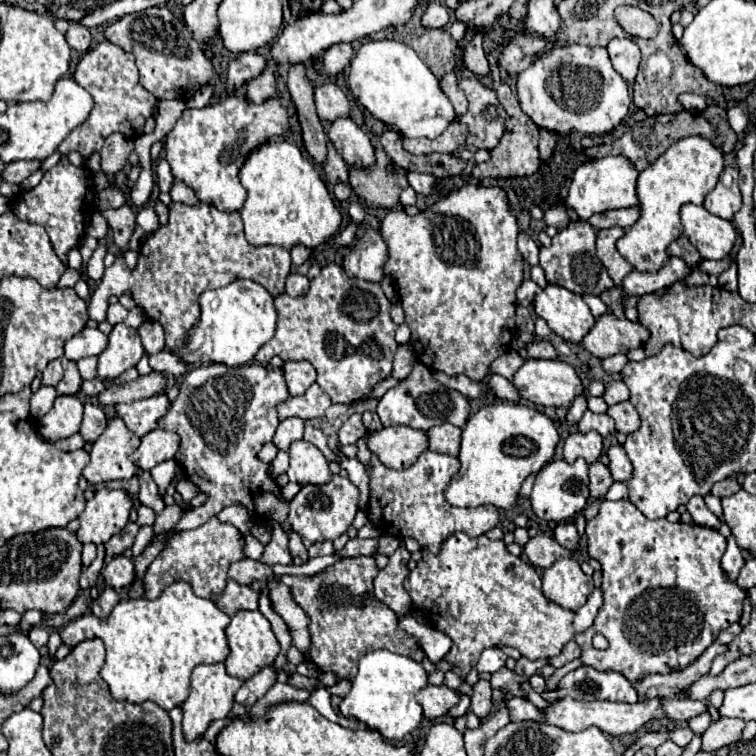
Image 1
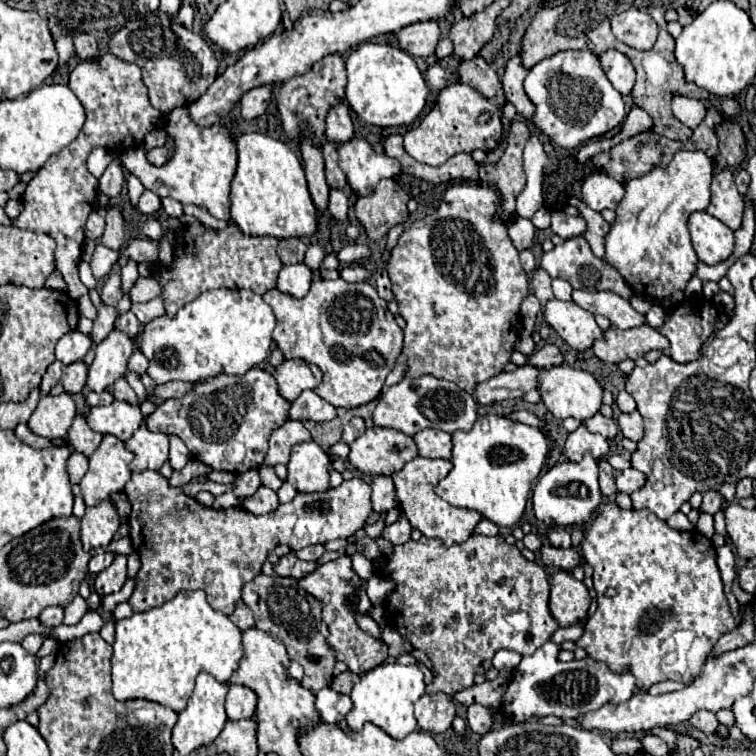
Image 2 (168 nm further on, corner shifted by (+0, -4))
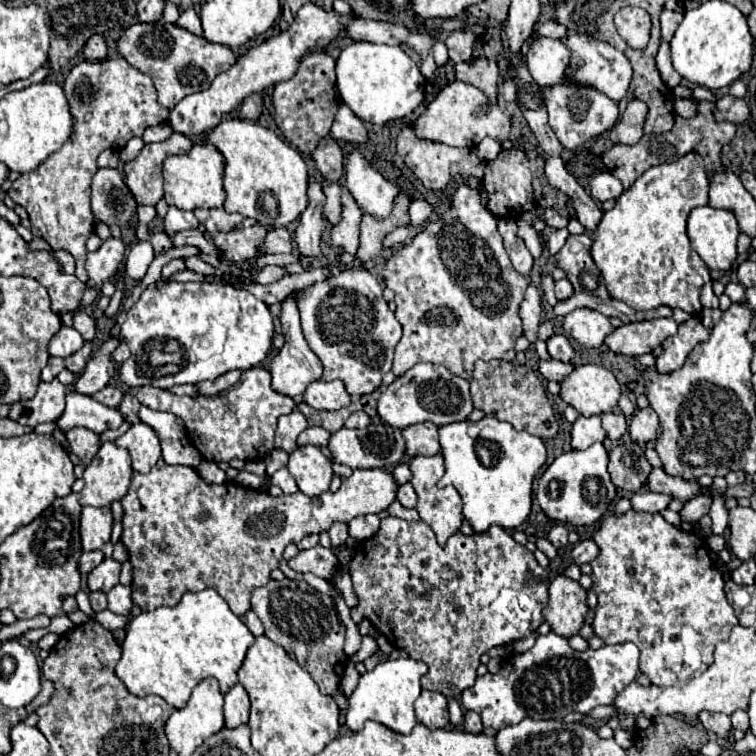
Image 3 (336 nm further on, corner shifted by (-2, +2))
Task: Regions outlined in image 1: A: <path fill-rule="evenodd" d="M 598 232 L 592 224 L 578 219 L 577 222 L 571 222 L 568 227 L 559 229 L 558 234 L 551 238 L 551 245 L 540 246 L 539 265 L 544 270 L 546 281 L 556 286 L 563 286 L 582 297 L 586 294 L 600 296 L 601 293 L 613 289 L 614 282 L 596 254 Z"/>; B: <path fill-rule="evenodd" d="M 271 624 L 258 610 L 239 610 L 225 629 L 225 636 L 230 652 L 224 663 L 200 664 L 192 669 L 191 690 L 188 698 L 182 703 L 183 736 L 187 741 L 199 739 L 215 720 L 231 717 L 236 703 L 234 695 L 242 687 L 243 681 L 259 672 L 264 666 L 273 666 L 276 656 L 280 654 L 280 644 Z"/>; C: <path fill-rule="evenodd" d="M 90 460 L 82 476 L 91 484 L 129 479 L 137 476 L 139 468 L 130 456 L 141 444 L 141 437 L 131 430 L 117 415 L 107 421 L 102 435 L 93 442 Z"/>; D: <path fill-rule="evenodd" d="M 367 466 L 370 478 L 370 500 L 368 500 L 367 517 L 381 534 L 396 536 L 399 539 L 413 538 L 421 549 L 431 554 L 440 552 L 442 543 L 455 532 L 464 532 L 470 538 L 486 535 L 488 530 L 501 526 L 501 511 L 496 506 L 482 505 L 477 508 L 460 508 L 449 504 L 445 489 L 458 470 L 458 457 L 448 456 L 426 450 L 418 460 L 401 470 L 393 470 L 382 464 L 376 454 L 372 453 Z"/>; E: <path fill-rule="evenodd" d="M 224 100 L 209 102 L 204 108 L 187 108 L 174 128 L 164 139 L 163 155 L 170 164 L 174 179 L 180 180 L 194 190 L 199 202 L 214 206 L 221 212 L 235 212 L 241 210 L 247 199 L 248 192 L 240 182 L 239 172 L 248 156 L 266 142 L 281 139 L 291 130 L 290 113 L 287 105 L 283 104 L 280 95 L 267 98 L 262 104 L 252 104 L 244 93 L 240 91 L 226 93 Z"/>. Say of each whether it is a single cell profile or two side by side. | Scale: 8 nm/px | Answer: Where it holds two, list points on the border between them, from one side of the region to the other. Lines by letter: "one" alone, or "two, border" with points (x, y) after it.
A: one
B: two, border (224, 663), (225, 670), (228, 673), (243, 680)
C: one
D: one
E: one

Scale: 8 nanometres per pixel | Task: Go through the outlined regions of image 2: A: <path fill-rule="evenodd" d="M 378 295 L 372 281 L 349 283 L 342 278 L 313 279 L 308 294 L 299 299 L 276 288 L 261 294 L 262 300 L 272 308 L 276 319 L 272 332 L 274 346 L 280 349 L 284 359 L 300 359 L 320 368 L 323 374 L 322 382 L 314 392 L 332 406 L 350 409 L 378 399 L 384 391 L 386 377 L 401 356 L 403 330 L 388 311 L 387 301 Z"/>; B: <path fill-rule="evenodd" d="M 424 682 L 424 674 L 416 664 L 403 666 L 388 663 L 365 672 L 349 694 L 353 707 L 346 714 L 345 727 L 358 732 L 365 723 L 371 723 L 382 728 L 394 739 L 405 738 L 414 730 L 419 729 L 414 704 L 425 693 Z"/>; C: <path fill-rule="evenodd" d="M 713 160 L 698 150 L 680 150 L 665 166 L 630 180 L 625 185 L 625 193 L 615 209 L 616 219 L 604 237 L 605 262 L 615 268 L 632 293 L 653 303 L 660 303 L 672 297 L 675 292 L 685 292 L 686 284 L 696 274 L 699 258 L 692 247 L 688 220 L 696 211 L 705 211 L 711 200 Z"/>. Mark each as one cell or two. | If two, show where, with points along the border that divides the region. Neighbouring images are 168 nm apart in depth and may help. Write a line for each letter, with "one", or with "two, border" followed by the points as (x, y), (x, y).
A: one
B: one
C: one

